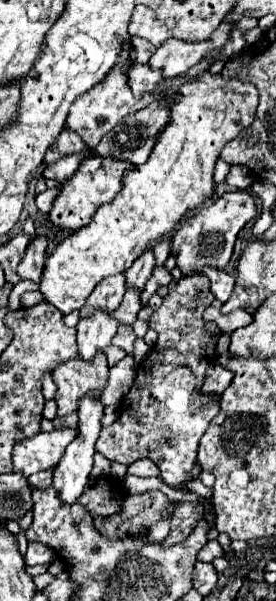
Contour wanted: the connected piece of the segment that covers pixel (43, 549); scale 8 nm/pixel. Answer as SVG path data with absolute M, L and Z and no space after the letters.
M28 543L26 555L24 555L28 565L48 565L52 563L54 557L56 557L54 551L44 543Z

